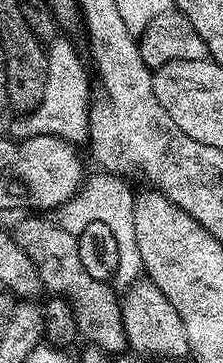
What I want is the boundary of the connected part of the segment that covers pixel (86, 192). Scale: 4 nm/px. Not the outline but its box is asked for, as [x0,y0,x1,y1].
[54,173,144,288]

